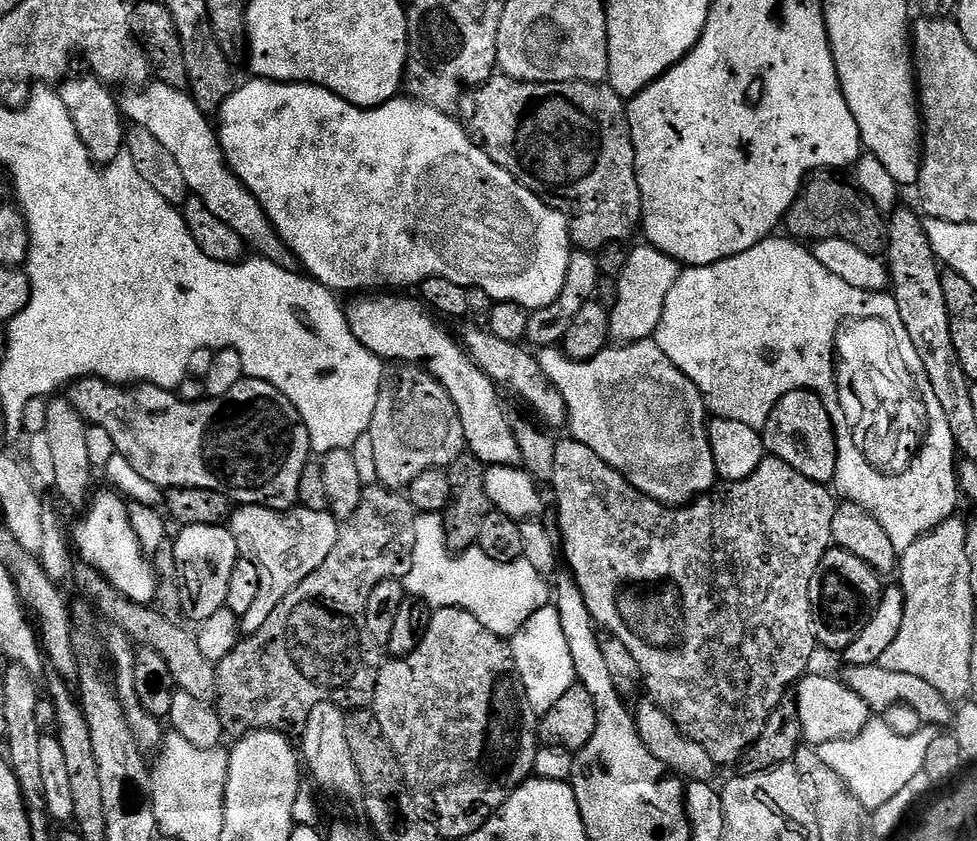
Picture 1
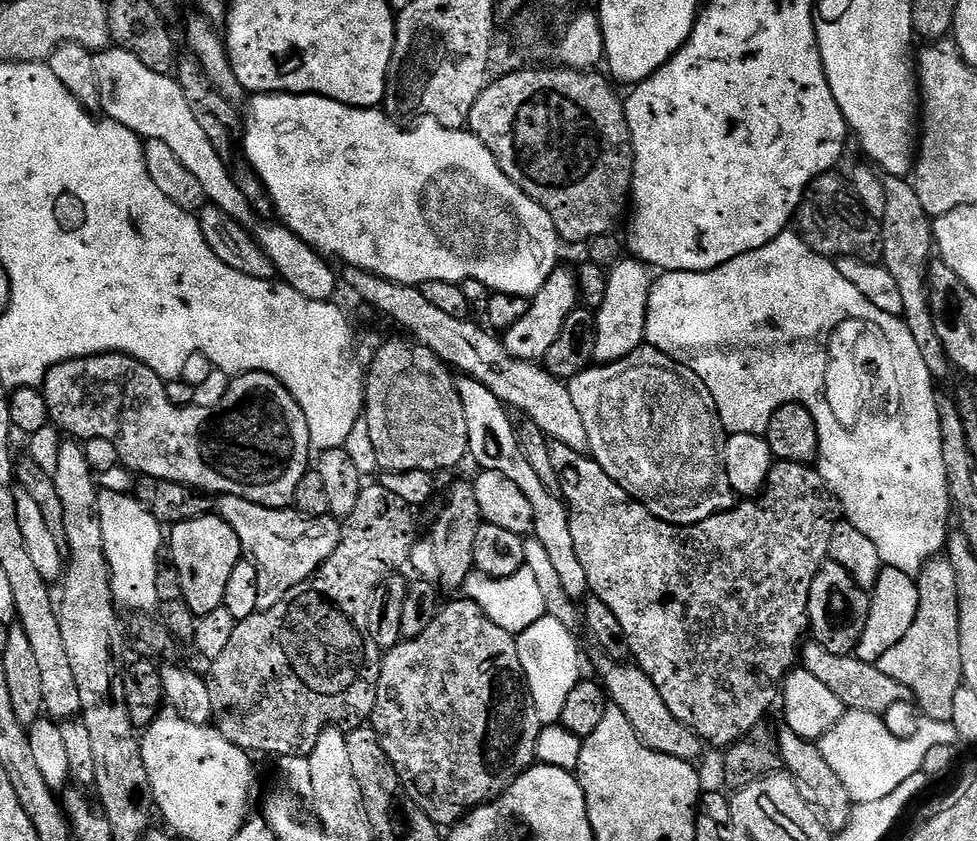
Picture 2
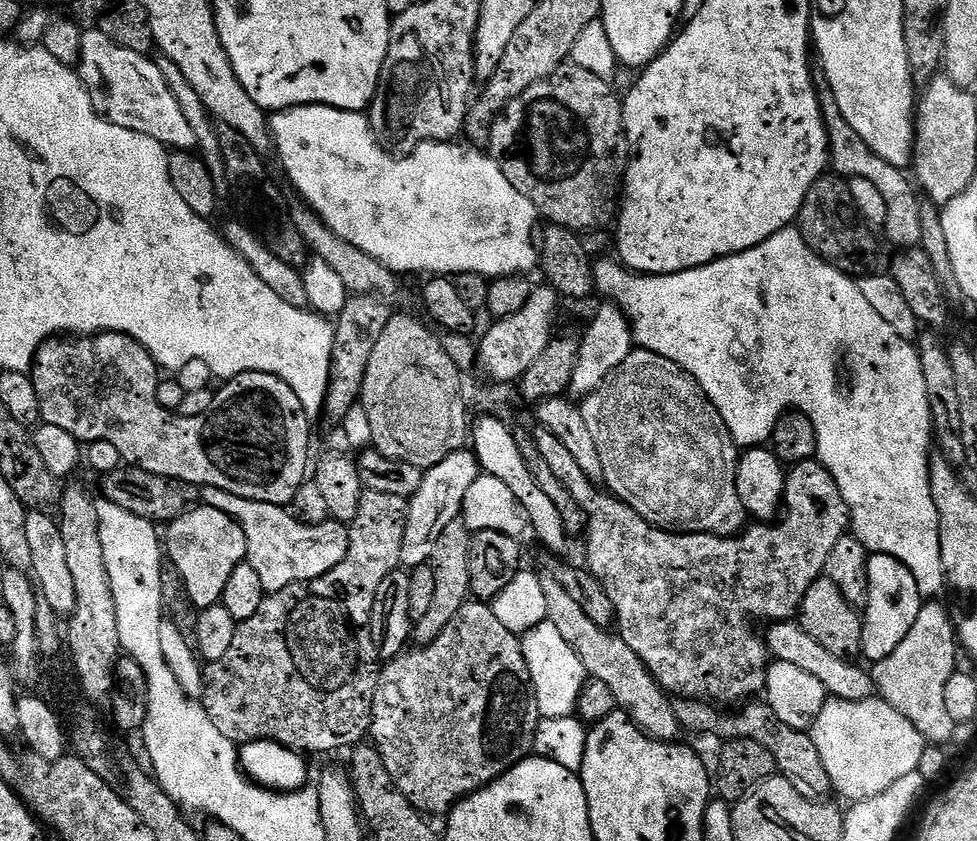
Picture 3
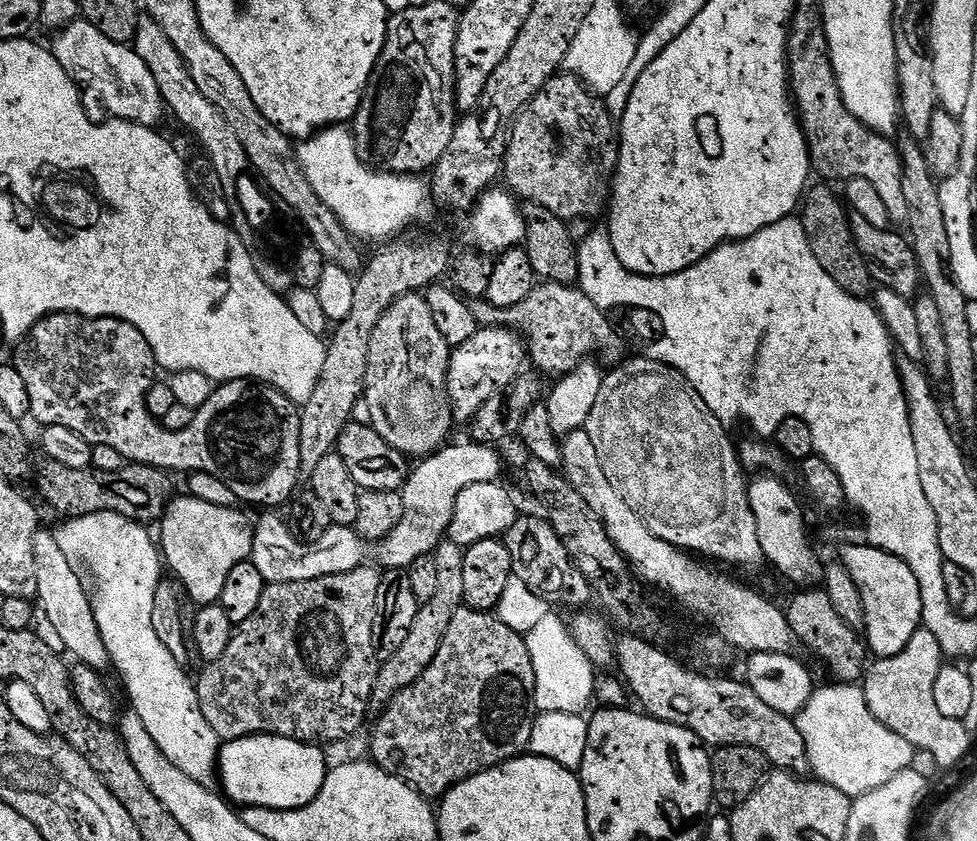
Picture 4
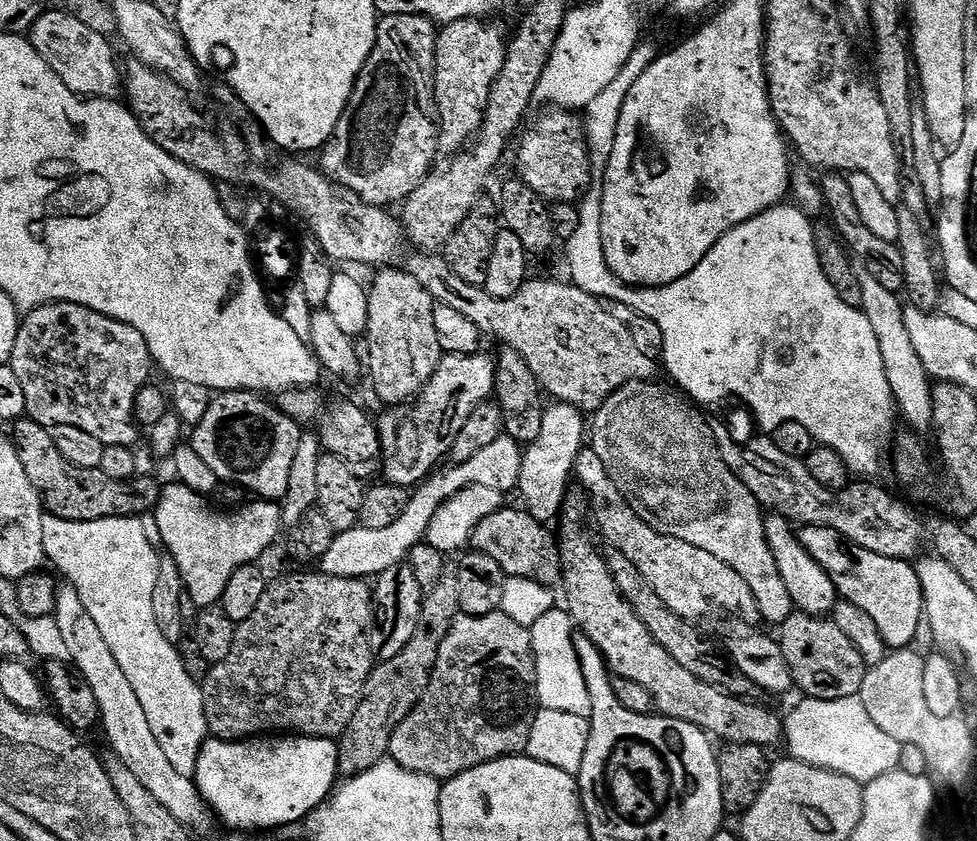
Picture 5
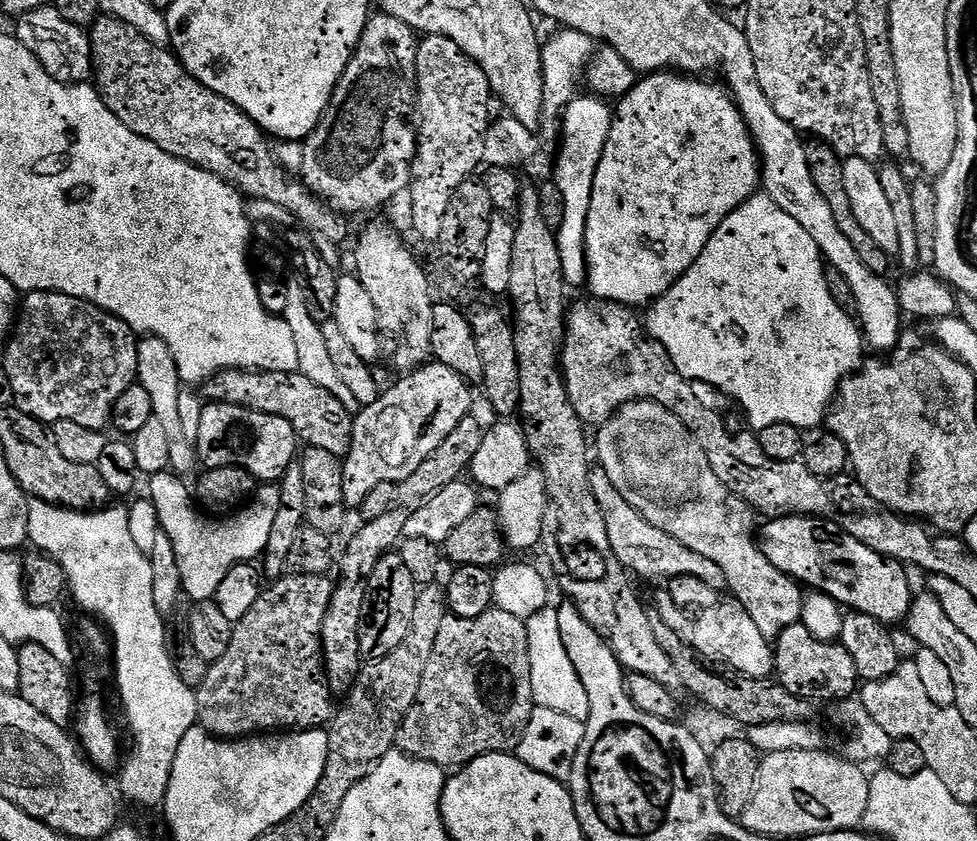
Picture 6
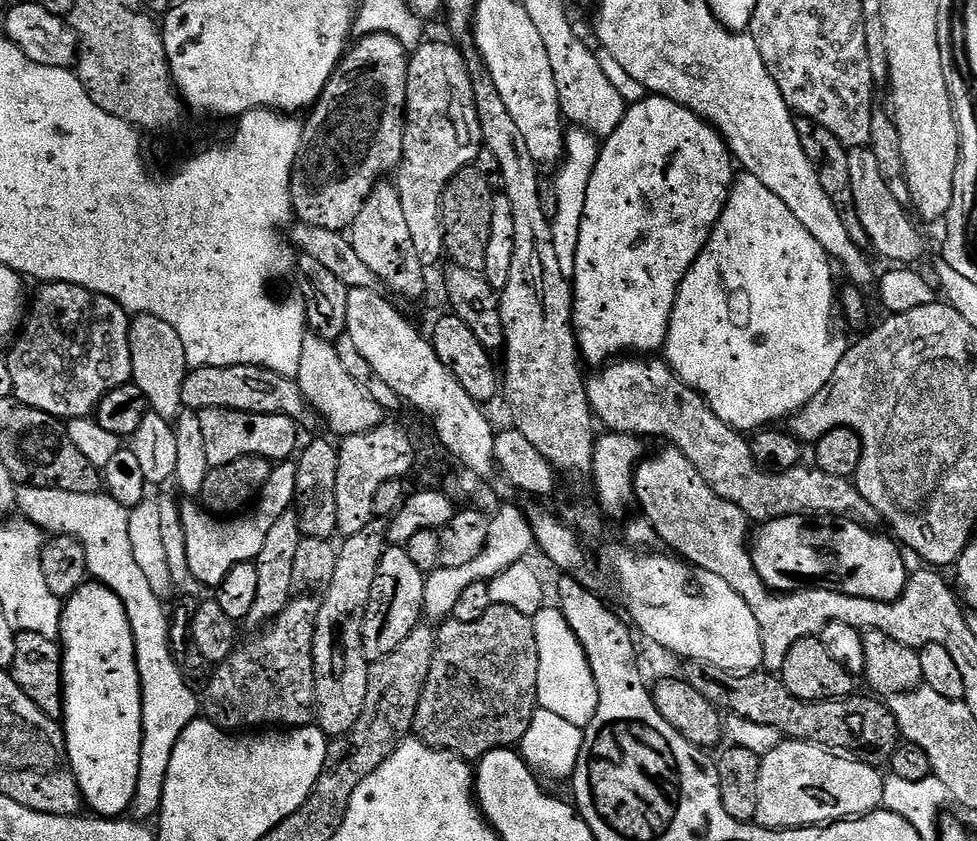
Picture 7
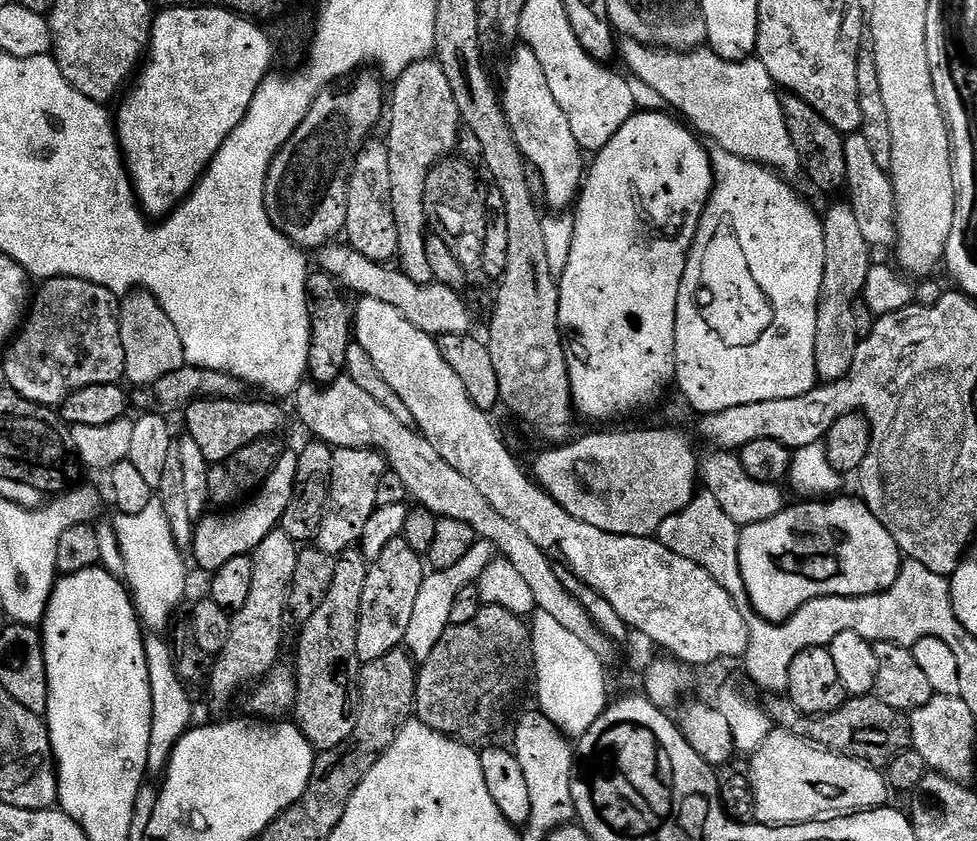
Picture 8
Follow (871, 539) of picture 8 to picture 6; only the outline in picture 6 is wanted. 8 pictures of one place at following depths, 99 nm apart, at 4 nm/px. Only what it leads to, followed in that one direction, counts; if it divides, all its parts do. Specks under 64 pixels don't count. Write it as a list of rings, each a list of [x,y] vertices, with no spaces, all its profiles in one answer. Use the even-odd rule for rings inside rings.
[[[777,516],[769,519],[762,528],[762,547],[769,562],[792,577],[801,585],[809,584],[812,590],[819,590],[832,596],[845,609],[861,616],[872,616],[883,624],[896,626],[896,623],[907,621],[908,612],[912,609],[914,591],[908,585],[905,565],[899,560],[878,554],[858,538],[854,538],[840,527],[839,523],[829,522],[818,516]]]

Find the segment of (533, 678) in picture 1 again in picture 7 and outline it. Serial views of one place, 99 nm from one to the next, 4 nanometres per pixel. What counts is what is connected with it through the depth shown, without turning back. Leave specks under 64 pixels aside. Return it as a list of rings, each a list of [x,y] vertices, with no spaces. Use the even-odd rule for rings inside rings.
[[[556,606],[541,608],[532,625],[538,642],[537,705],[566,718],[567,722],[572,722],[578,728],[587,728],[598,710],[598,686],[574,630],[570,630],[564,613]]]

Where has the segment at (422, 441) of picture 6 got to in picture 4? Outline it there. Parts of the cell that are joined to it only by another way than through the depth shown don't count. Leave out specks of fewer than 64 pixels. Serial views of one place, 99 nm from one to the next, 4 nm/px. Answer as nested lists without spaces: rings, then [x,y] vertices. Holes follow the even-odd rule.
[[[503,326],[481,327],[480,331],[474,334],[474,338],[469,338],[467,342],[462,342],[460,348],[451,349],[448,358],[448,399],[454,405],[455,415],[459,419],[461,416],[464,422],[471,421],[476,411],[486,402],[486,398],[491,398],[492,395],[498,394],[498,390],[510,386],[510,382],[520,375],[525,364],[526,345],[520,333]]]

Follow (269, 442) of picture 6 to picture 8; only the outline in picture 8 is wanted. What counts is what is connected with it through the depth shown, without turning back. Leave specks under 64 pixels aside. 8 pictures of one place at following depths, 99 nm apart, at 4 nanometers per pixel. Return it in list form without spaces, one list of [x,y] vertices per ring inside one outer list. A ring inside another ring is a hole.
[[[241,398],[238,400],[202,400],[198,399],[189,408],[186,409],[188,416],[188,433],[187,435],[202,449],[202,454],[206,454],[209,465],[222,462],[230,458],[244,446],[250,446],[255,440],[266,440],[277,435],[276,431],[284,424],[284,412],[276,404],[267,404],[264,400],[248,400]]]

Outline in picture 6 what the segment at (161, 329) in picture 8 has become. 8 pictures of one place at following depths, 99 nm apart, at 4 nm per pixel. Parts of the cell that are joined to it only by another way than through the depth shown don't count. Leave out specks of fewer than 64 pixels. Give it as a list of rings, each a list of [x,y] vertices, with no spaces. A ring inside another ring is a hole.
[[[144,336],[136,346],[134,372],[139,384],[150,393],[150,398],[154,402],[154,416],[160,419],[162,426],[166,426],[166,434],[170,434],[171,471],[185,478],[191,477],[190,474],[195,470],[196,464],[198,468],[198,453],[195,443],[185,437],[181,415],[178,414],[182,381],[176,356],[170,350],[170,346],[166,346],[166,342],[162,342],[156,336]]]

